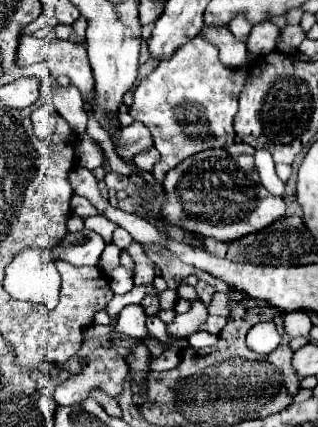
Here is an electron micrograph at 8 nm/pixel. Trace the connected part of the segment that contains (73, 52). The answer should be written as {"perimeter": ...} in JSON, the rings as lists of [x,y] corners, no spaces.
{"perimeter":[[[28,35],[21,36],[17,50],[16,65],[18,67],[26,67],[26,65],[38,63],[38,61],[44,61],[54,77],[58,77],[58,75],[70,77],[72,85],[76,85],[80,89],[82,97],[88,99],[88,111],[90,111],[90,117],[94,117],[92,105],[90,105],[90,101],[94,97],[94,75],[92,75],[88,57],[86,57],[86,47],[80,45],[80,43],[72,43],[72,41],[48,41],[48,39],[34,38]]]}

